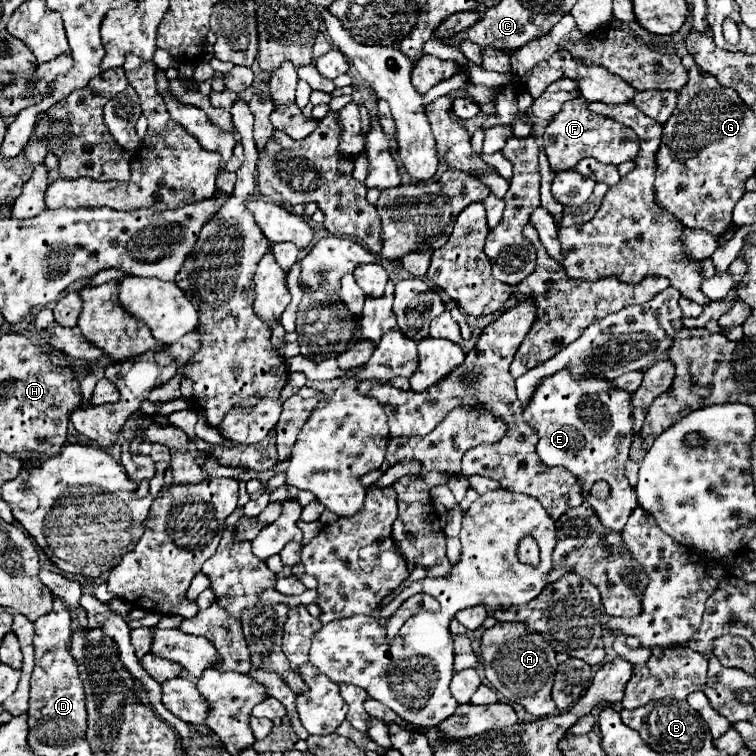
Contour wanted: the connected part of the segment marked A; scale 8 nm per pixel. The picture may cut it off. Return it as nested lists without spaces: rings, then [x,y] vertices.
[[[497,622],[493,628],[483,632],[481,638],[481,660],[485,668],[485,678],[491,686],[507,700],[521,704],[535,718],[543,718],[555,712],[555,702],[551,698],[553,678],[555,678],[555,650],[539,632],[531,632],[519,622]]]

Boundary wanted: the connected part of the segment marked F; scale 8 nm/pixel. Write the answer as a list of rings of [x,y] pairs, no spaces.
[[[577,96],[575,100],[563,104],[561,112],[549,122],[543,134],[543,150],[547,154],[549,166],[553,172],[563,172],[575,168],[575,164],[587,156],[603,162],[603,164],[621,164],[633,160],[639,152],[639,142],[631,128],[603,116],[595,114],[587,108],[587,100]]]

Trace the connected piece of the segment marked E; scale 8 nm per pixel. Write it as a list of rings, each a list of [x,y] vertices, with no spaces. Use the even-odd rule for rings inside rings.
[[[561,370],[537,386],[531,406],[525,408],[523,416],[539,434],[537,454],[541,460],[547,466],[563,466],[573,472],[583,486],[585,500],[595,508],[603,526],[621,532],[629,514],[637,508],[635,490],[625,478],[625,462],[633,438],[631,394],[611,390],[609,380],[573,380],[567,370]],[[597,480],[609,484],[609,498],[599,500],[589,494]]]

